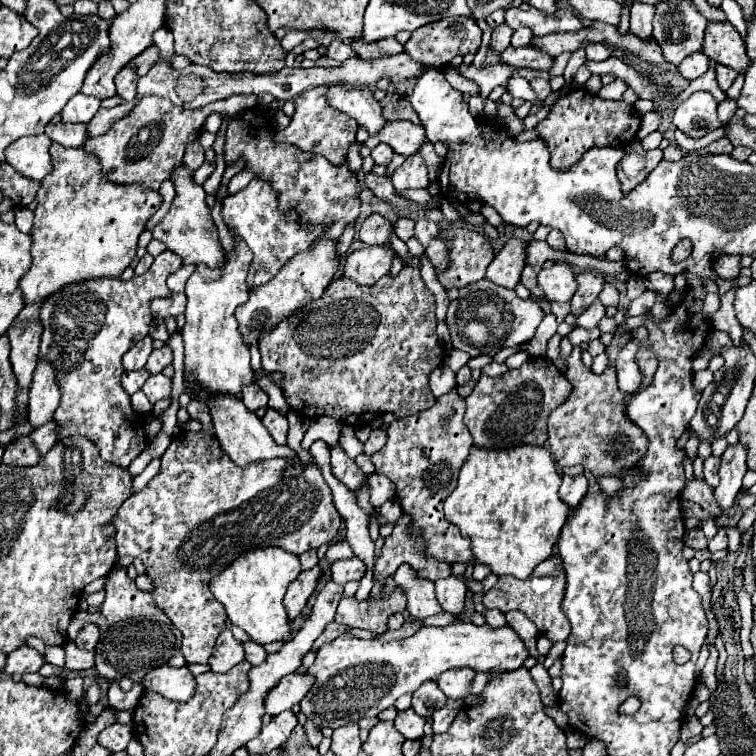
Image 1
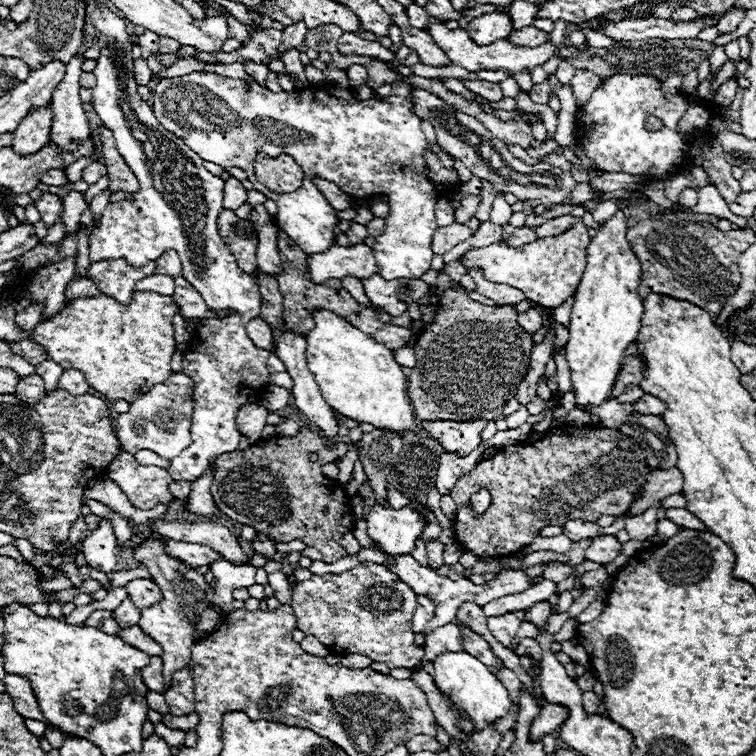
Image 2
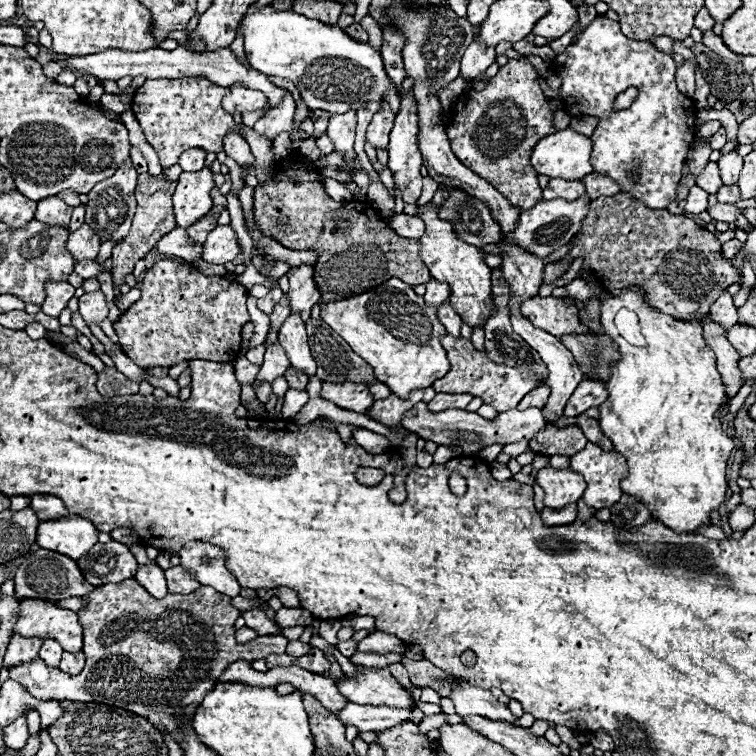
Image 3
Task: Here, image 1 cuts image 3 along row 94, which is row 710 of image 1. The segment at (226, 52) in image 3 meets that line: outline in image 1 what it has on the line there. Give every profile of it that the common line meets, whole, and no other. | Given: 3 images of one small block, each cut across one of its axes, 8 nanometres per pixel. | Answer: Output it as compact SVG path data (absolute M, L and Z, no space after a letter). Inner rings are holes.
M294 672L294 674L284 676L280 680L280 684L270 690L270 694L266 698L266 712L276 716L276 714L292 708L306 696L306 692L312 688L312 684L314 684L314 676L310 676L308 672Z

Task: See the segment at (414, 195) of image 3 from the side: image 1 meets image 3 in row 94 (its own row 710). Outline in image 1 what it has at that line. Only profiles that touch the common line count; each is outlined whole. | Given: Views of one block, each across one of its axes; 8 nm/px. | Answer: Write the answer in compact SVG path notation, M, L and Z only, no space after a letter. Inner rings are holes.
M412 708L404 710L404 712L398 712L394 724L396 724L396 730L404 736L404 738L414 738L414 740L420 740L424 736L424 718L418 716Z

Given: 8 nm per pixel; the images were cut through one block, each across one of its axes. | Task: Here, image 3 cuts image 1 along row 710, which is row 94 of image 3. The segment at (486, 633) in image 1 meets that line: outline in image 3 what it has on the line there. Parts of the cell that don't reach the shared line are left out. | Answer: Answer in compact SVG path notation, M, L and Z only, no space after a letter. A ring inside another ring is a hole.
M248 10L238 32L244 38L248 62L270 76L288 78L300 90L310 110L328 110L330 114L358 108L358 102L380 102L384 90L394 88L384 72L382 58L370 44L356 42L338 26L326 26L294 10Z

